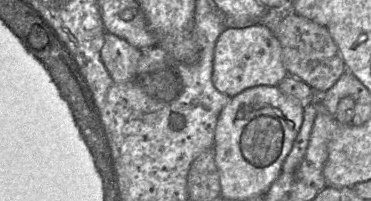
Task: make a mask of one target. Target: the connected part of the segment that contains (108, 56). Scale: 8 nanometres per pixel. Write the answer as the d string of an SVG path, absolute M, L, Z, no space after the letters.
M106 33L101 49L101 59L113 81L124 82L134 74L142 50L132 46L117 35Z

